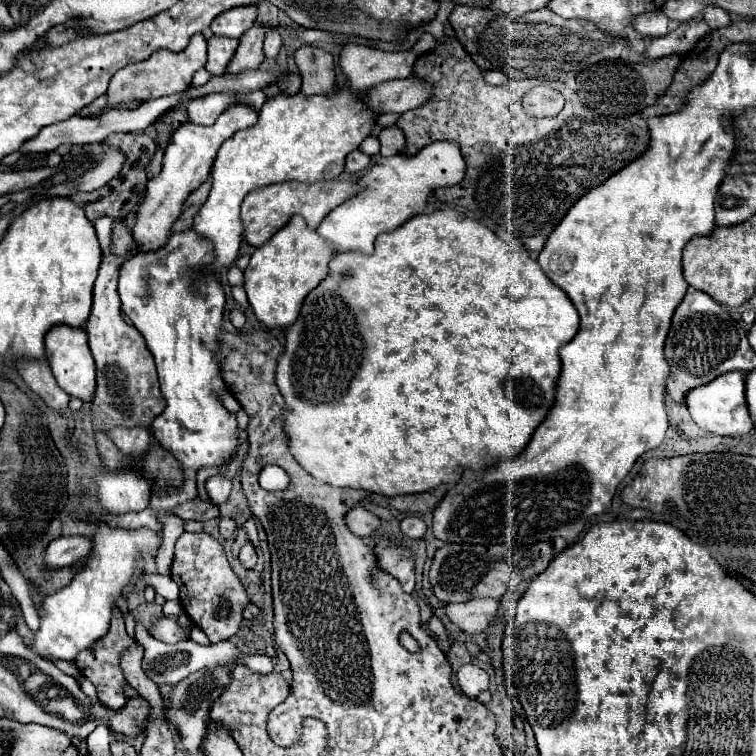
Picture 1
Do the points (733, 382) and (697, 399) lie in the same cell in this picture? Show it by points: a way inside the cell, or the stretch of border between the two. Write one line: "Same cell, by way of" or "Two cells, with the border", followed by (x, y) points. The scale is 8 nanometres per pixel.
Same cell, by way of (720, 392)

